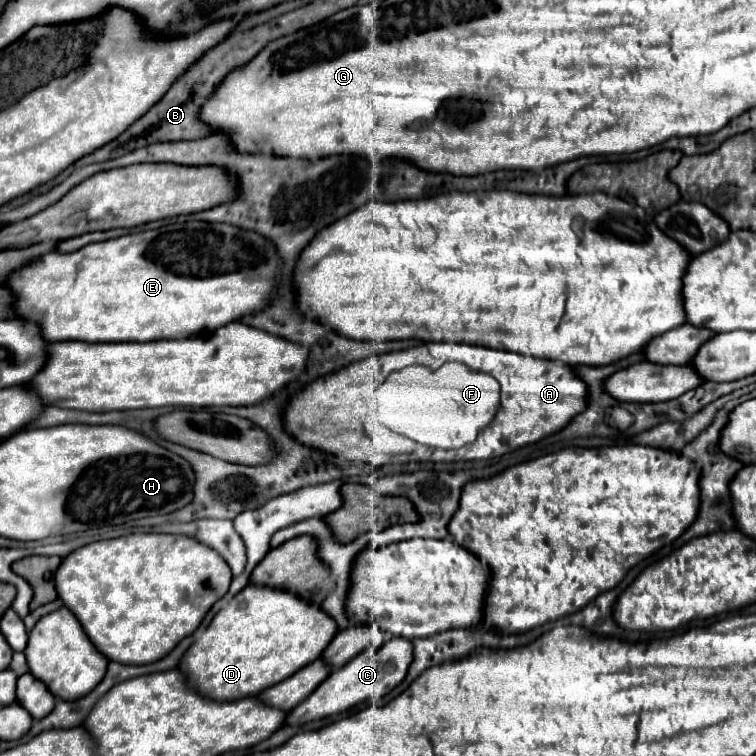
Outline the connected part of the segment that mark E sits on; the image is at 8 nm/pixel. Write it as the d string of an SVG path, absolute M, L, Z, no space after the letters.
M191 220L95 242L69 254L51 250L31 264L13 270L5 288L13 294L15 316L35 322L47 342L151 342L217 330L227 322L259 312L273 294L277 266L279 256L273 244L261 234L237 226Z

